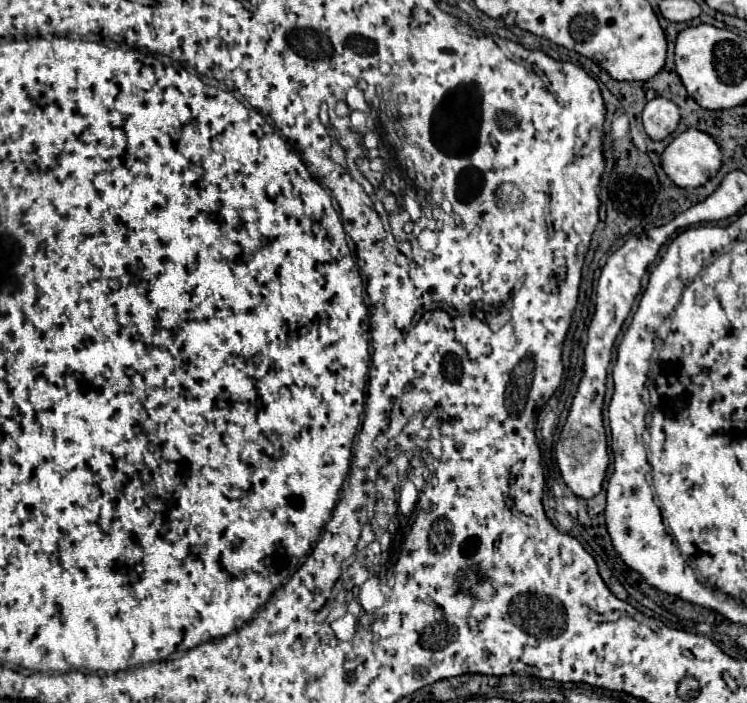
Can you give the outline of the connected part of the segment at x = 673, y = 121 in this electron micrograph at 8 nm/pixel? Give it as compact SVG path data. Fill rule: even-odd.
M654 98L644 106L642 122L644 122L646 134L652 140L664 140L676 130L680 122L678 106L666 98Z

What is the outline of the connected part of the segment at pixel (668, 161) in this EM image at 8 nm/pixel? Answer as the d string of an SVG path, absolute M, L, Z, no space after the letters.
M694 128L680 132L662 152L662 170L680 188L702 186L708 178L712 178L720 170L720 166L722 166L722 152L714 142L714 138Z

